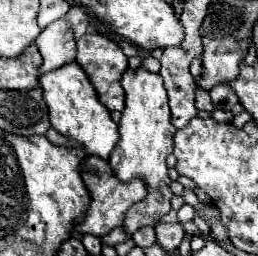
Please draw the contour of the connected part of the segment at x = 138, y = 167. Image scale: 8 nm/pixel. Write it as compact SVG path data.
M144 67L126 69L120 83L126 91L126 107L124 107L120 123L118 123L120 141L116 143L112 155L108 157L108 163L120 181L130 181L132 177L142 177L148 185L146 199L140 201L138 205L132 205L124 219L126 231L134 233L136 229L140 229L144 225L158 223L160 217L172 209L170 201L172 201L174 193L170 191L166 157L174 149L176 127L170 121L172 115L170 115L170 107L168 107L168 95L164 89L164 81L158 73L150 73Z

